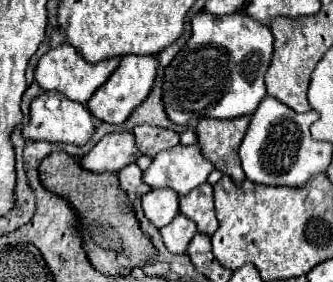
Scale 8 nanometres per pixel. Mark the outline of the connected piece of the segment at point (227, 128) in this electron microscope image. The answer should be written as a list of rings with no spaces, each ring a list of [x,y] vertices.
[[[250,117],[202,119],[196,127],[202,155],[212,161],[218,171],[230,175],[236,185],[246,179],[238,157],[238,145],[246,133],[246,123],[250,123]]]

